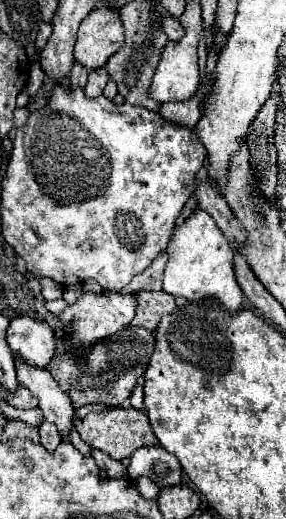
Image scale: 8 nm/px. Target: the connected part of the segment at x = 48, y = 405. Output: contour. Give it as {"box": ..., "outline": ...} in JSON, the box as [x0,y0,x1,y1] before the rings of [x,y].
{"box":[16,358,74,438],"outline":[[[22,358],[16,360],[16,374],[18,374],[18,384],[28,388],[38,398],[40,408],[44,412],[44,420],[56,424],[62,436],[68,438],[68,430],[74,418],[74,408],[68,394],[58,388],[48,370],[30,366],[22,362]]]}

